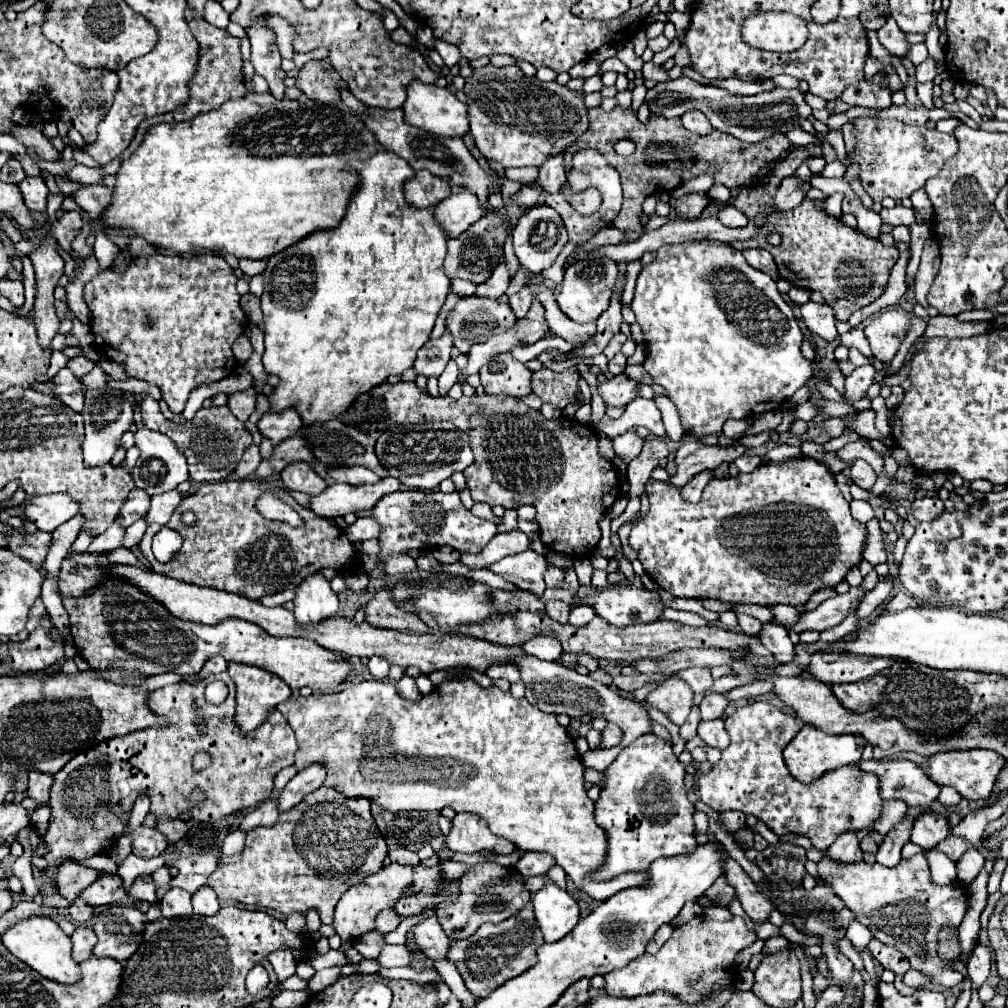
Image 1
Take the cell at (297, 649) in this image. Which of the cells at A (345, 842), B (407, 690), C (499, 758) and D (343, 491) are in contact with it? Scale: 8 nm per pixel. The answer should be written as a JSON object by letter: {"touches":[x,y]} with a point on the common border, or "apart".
{"A":"apart","B":"apart","C":{"touches":[323,692]},"D":"apart"}

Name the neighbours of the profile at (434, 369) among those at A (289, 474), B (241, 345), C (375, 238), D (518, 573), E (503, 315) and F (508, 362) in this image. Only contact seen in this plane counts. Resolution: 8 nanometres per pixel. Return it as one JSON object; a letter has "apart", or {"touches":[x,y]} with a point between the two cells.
{"A":"apart","B":"apart","C":{"touches":[417,353]},"D":"apart","E":{"touches":[453,340]},"F":"apart"}

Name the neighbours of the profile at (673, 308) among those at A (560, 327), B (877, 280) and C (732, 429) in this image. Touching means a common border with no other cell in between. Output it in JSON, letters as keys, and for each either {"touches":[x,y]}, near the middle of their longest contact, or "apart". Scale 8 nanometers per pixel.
{"A":"apart","B":{"touches":[735,248]},"C":{"touches":[736,419]}}

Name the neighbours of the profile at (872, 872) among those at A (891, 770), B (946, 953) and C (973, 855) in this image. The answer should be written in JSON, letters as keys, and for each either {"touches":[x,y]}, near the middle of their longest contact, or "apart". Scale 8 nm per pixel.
{"A":"apart","B":{"touches":[937,944]},"C":{"touches":[961,884]}}

